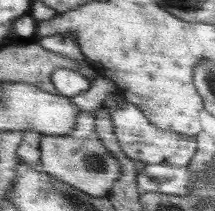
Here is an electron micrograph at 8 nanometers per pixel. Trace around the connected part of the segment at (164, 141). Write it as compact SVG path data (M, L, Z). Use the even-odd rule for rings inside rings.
M119 92L109 93L105 97L104 104L117 102L117 107L115 107L117 111L110 113L110 115L114 133L119 140L123 154L133 161L144 161L144 163L151 165L165 164L185 167L191 161L191 157L195 155L195 137L185 137L185 135L175 133L173 130L164 130L151 125L141 110L137 109L133 103L119 99L120 96Z

